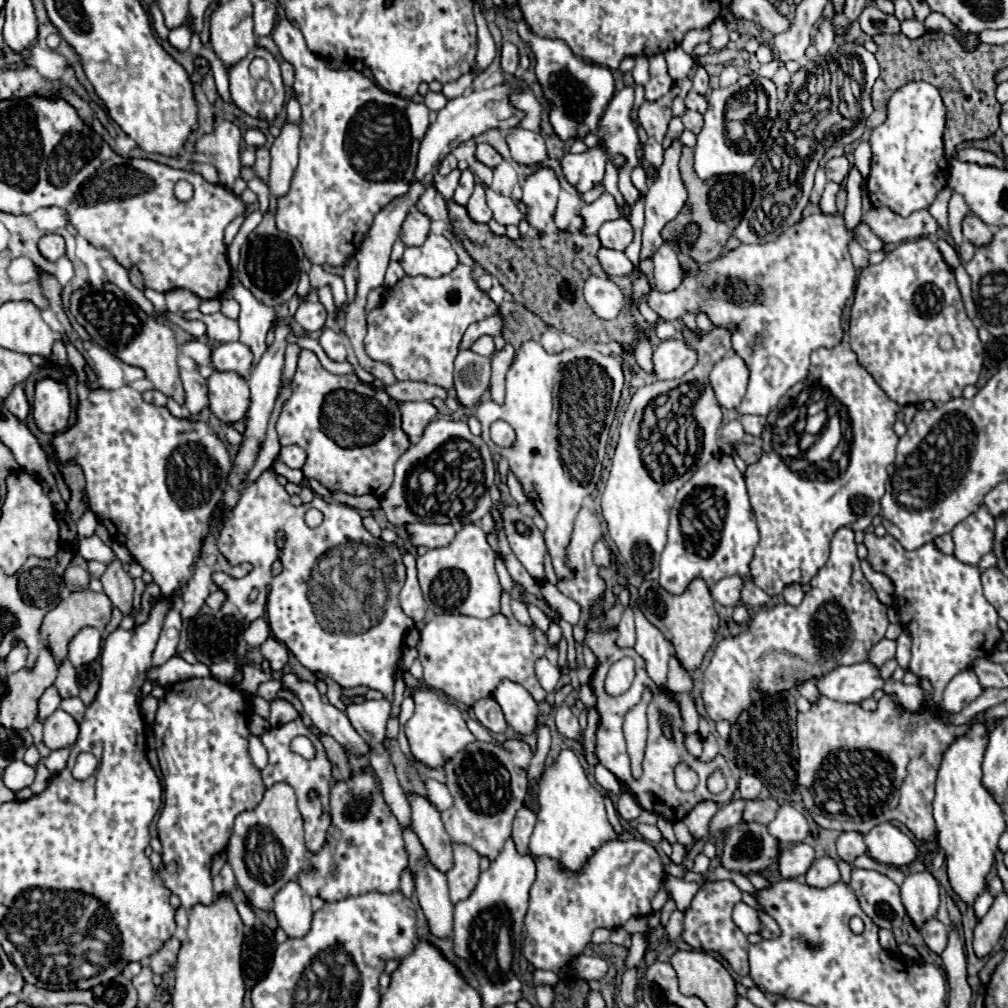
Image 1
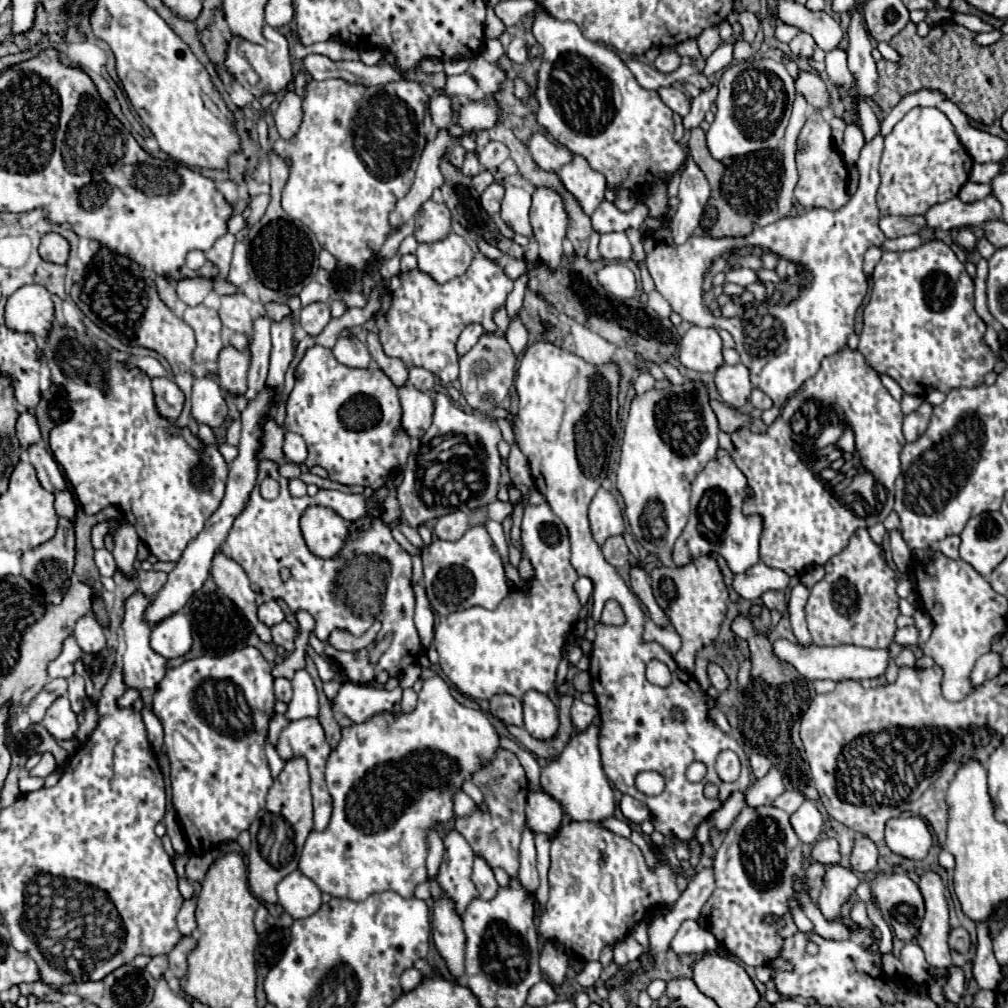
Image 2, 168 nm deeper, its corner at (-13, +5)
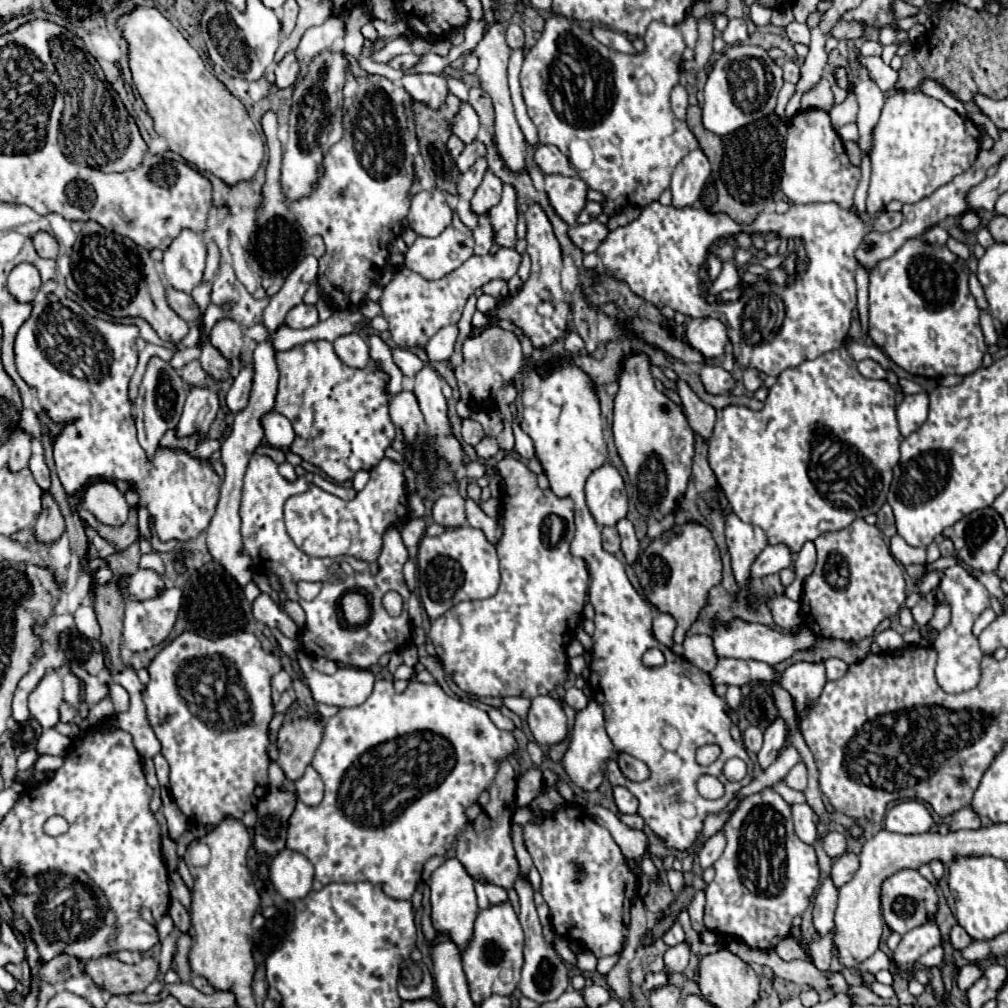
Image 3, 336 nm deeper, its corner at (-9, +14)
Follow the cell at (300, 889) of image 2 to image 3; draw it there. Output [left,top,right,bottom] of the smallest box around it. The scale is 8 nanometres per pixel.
[269,848,313,900]

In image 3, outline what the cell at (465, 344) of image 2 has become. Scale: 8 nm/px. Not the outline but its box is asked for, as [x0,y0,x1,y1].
[423,326,457,362]

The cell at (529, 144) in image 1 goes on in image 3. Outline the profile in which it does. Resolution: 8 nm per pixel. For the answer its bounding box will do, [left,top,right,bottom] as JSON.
[535,146,577,176]

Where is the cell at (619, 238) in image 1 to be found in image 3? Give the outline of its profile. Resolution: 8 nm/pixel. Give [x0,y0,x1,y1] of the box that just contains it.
[577,202,603,224]

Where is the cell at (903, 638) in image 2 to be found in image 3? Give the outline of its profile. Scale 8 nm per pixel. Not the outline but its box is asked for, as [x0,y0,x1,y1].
[913,598,935,626]

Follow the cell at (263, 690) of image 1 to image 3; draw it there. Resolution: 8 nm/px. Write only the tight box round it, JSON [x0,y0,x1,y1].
[271,670,291,704]

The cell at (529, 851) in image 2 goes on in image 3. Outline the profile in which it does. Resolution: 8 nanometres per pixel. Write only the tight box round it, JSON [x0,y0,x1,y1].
[515,878,569,1004]

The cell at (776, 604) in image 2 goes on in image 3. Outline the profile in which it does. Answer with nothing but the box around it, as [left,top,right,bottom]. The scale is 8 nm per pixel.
[767,596,801,630]

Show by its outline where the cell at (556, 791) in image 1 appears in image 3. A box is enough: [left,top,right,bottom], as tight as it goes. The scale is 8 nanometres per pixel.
[563,702,615,792]

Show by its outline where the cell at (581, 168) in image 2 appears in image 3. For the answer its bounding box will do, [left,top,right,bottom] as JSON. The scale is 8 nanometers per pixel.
[545,174,587,226]

